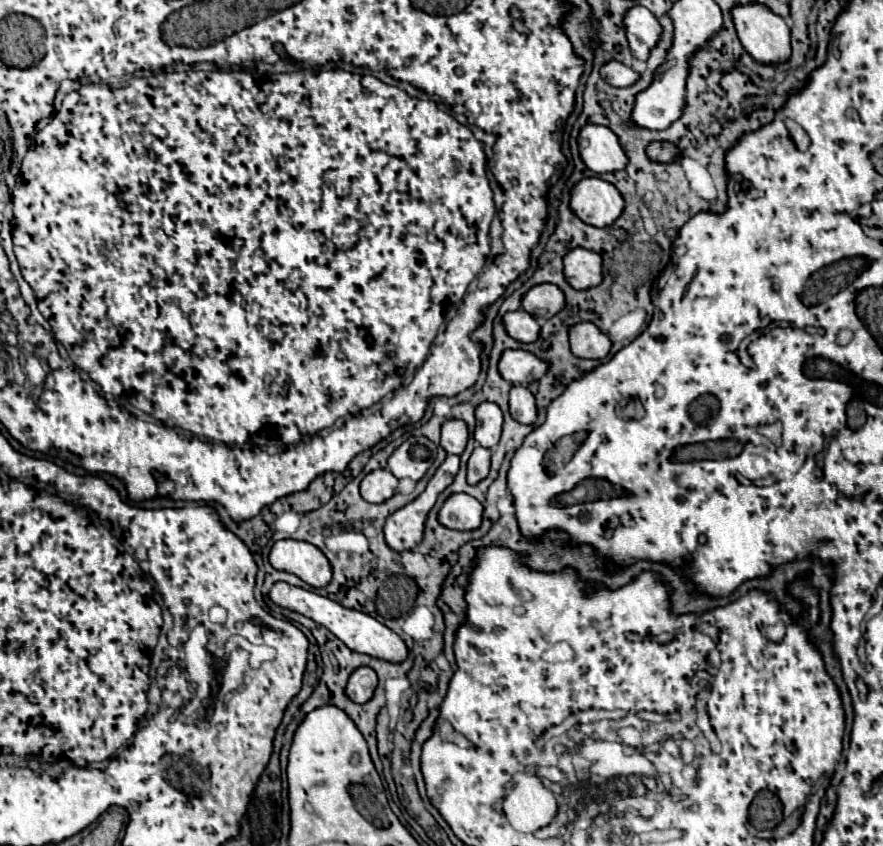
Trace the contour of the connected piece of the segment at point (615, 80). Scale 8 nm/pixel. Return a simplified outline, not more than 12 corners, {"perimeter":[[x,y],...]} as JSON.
{"perimeter":[[616,62],[600,70],[602,78],[616,88],[638,82],[636,70]]}

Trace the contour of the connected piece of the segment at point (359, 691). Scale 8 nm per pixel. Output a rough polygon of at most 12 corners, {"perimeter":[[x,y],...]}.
{"perimeter":[[358,668],[346,686],[356,704],[372,700],[378,676],[372,668]]}

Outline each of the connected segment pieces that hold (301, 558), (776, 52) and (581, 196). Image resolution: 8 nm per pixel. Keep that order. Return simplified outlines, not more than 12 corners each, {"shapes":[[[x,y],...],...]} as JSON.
{"shapes":[[[278,540],[270,550],[276,570],[312,588],[332,578],[328,558],[310,542]],[[762,4],[736,6],[742,46],[756,62],[790,60],[790,28]],[[594,176],[574,186],[570,206],[582,222],[606,228],[624,198]]]}

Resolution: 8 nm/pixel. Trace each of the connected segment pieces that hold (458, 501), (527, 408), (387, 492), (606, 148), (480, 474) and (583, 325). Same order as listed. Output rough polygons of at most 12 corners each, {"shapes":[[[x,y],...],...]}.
{"shapes":[[[452,494],[438,520],[452,530],[476,530],[484,506],[468,494]],[[526,386],[510,390],[510,414],[536,422],[536,400]],[[376,470],[360,484],[362,498],[374,504],[396,494],[398,478]],[[606,126],[582,128],[578,148],[598,174],[624,170],[628,158]],[[474,448],[468,460],[468,484],[488,476],[490,450]],[[592,322],[570,330],[578,358],[602,360],[610,338]]]}

